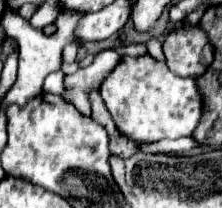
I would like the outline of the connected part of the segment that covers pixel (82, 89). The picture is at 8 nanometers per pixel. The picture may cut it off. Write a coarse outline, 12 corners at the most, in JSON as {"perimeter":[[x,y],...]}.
{"perimeter":[[98,52],[88,68],[66,76],[62,96],[90,114],[88,92],[100,88],[120,56]]}

